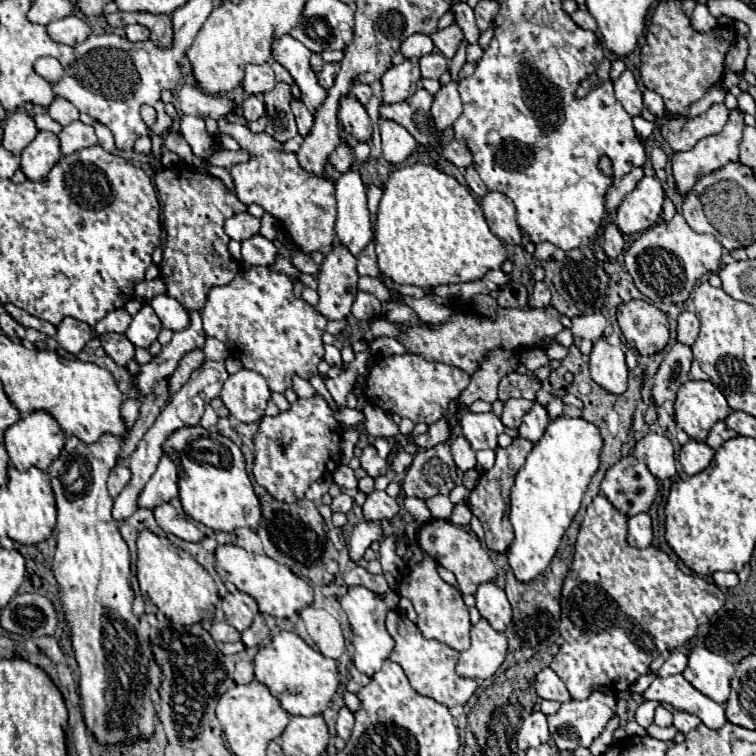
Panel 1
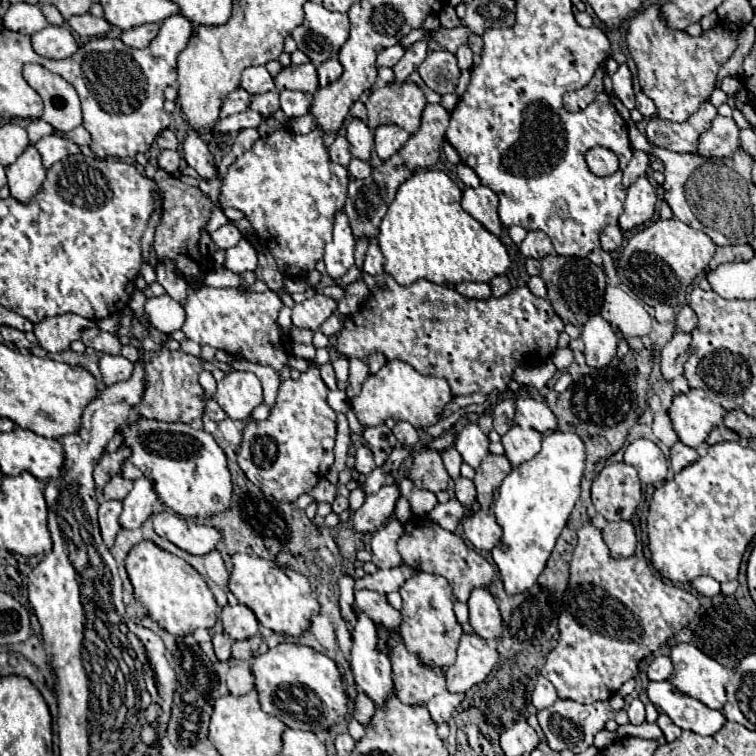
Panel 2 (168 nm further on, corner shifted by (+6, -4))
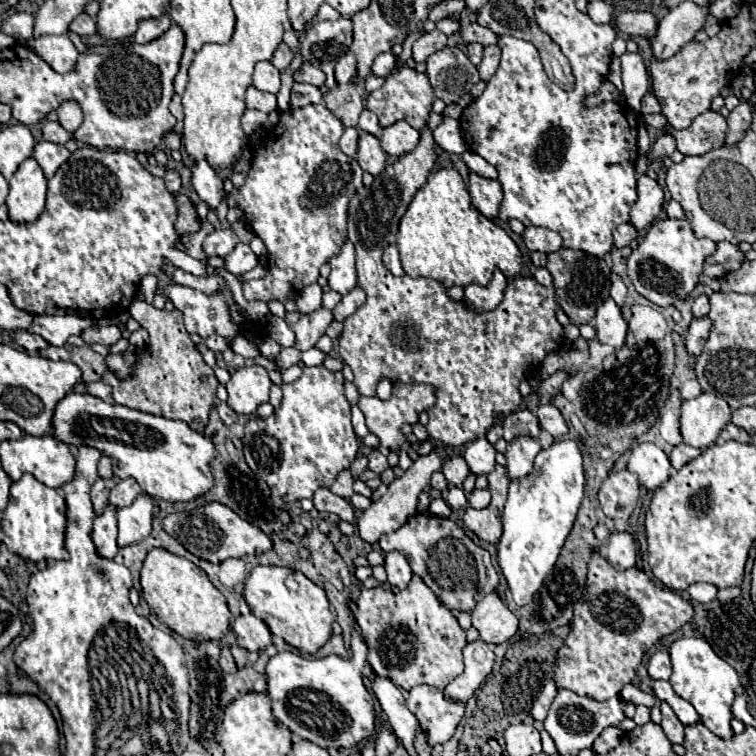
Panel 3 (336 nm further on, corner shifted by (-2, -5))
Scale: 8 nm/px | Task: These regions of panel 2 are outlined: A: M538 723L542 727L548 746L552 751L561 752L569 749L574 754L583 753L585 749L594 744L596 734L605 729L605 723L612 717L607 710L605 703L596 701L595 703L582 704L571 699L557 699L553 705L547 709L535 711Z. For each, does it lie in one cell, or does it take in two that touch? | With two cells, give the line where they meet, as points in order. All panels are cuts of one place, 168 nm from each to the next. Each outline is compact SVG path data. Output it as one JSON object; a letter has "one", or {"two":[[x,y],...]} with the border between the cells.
{"A":"one"}

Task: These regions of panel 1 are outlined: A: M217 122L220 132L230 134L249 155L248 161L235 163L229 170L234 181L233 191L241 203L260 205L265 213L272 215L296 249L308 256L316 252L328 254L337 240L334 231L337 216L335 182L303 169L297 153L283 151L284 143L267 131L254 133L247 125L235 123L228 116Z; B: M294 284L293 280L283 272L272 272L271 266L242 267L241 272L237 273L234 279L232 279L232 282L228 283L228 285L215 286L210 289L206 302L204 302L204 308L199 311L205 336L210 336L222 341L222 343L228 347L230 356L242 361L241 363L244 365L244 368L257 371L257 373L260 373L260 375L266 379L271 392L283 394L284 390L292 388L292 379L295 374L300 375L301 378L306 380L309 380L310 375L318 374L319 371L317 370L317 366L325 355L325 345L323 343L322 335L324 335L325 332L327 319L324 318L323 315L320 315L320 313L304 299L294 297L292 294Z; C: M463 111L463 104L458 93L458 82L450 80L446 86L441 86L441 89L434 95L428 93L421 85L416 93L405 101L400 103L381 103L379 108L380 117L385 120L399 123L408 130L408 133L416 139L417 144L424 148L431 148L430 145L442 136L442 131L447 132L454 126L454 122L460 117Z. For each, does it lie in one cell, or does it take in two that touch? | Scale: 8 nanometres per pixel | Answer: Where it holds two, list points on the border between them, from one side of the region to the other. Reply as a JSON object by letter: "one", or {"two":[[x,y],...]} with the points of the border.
{"A":"one","B":"one","C":{"two":[[433,95],[429,112],[438,136]]}}

